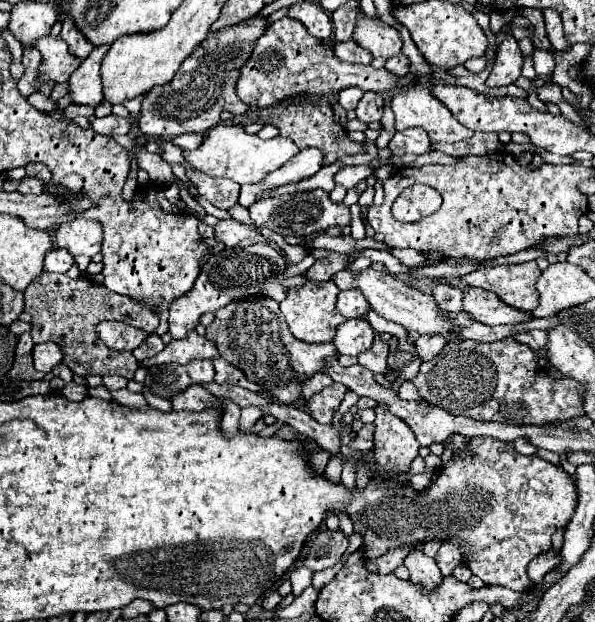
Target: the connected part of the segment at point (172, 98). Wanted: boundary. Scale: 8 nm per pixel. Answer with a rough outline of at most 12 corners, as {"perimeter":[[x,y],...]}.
{"perimeter":[[265,18],[209,32],[175,78],[145,94],[139,128],[205,134],[235,94]]}

